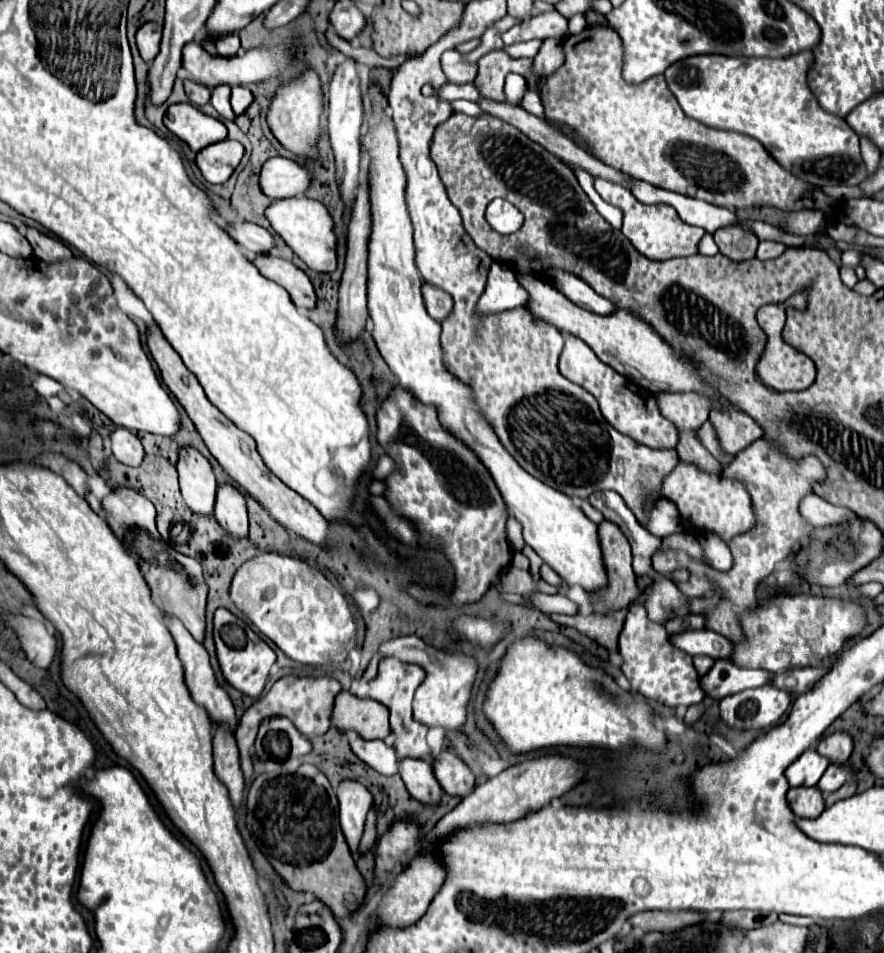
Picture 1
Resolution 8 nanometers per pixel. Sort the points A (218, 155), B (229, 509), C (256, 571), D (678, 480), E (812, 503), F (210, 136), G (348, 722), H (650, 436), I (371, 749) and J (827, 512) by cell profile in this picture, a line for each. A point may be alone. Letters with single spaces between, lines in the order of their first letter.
A
B
C
D
E J
F
G
H
I

